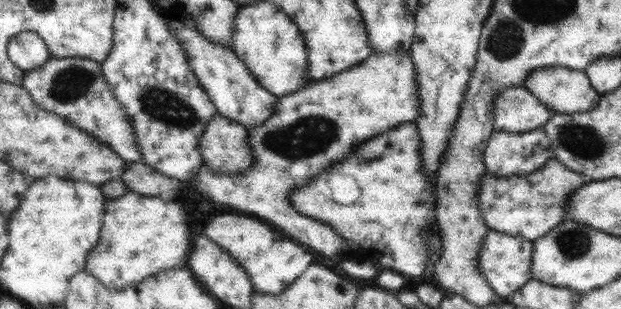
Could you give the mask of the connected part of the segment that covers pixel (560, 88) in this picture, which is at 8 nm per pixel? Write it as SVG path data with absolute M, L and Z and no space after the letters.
M546 66L529 74L523 87L527 88L547 109L557 113L581 113L595 109L600 101L600 93L593 89L584 71L572 70L561 66Z

